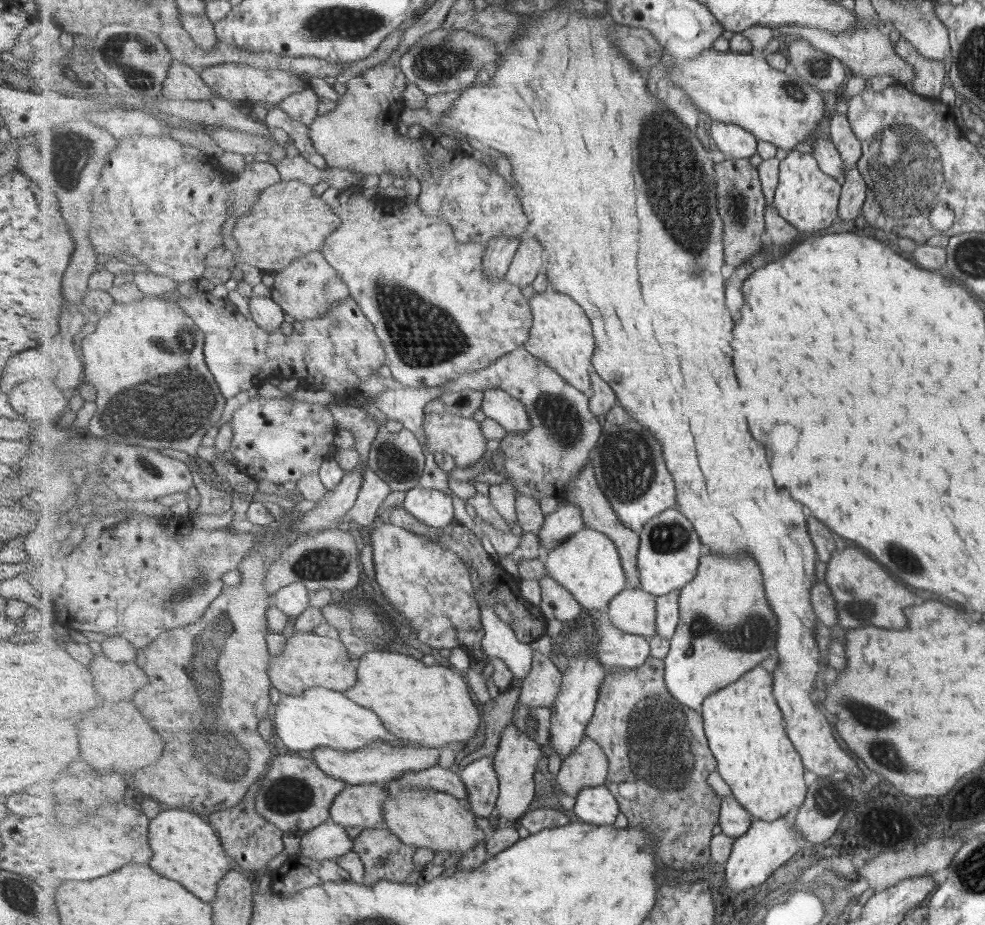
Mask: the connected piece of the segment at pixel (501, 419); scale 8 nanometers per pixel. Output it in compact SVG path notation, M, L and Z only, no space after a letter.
M501 388L485 390L482 412L502 425L507 433L515 435L531 430L531 417L525 405Z

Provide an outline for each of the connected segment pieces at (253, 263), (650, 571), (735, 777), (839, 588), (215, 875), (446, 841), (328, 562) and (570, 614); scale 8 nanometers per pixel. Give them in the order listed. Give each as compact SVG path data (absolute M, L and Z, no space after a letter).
M291 180L281 182L267 188L251 208L249 214L241 216L234 224L232 236L239 246L236 266L242 272L248 267L257 267L265 272L281 271L295 259L308 255L311 251L323 250L329 235L341 227L341 216L335 214L335 210L329 206L329 214L333 216L315 216L319 212L307 212L307 208L299 208L299 204L323 204L321 214L325 210L325 204L320 197L313 196L311 185Z
M667 508L645 524L640 533L638 565L642 589L648 594L661 597L682 590L697 575L703 550L700 534L696 532L692 521L679 508Z
M755 667L743 675L737 682L729 684L723 690L713 693L705 699L702 714L705 716L705 732L709 736L709 746L717 756L717 768L725 782L731 786L731 792L755 819L775 821L781 817L792 816L808 799L805 784L804 762L799 752L791 744L785 732L785 718L773 696L774 675L765 668Z
M855 549L835 550L827 562L825 582L840 605L842 622L849 629L861 628L861 624L873 624L881 628L903 628L903 608L913 604L913 594L895 578L891 578L883 564L873 562L863 552Z
M167 808L152 818L149 827L149 844L153 848L153 858L149 864L151 868L163 876L169 876L171 880L184 884L189 892L193 892L195 896L208 903L217 898L217 887L220 886L220 880L236 867L232 859L227 856L227 850L221 846L221 840L217 836L215 828L209 824L209 820L205 820L205 816L199 816L197 812L191 812L191 810Z
M395 784L386 786L386 791L389 791L389 799L385 799L384 804L385 826L412 847L425 847L434 851L447 850L449 854L460 852L463 855L465 851L475 849L479 843L488 841L485 832L475 824L476 814L465 810L465 803L452 794L433 789L401 789Z
M336 526L317 534L300 535L293 544L289 544L269 569L264 588L273 597L281 588L292 582L304 583L309 592L353 590L359 584L359 574L361 574L359 555L360 551L353 534L338 530Z
M551 576L543 577L543 580L539 581L542 591L542 603L539 606L547 619L563 621L587 616L577 598Z

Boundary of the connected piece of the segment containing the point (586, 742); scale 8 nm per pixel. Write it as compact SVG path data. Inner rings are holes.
M585 735L573 754L562 758L557 782L569 797L576 798L587 787L605 785L609 776L609 756L596 740Z

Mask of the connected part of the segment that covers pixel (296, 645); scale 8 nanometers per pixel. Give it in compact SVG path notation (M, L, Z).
M289 632L287 645L281 655L270 656L268 667L271 682L280 694L299 695L309 687L325 687L344 693L357 685L358 666L349 658L347 648L340 639L329 638L315 632Z

